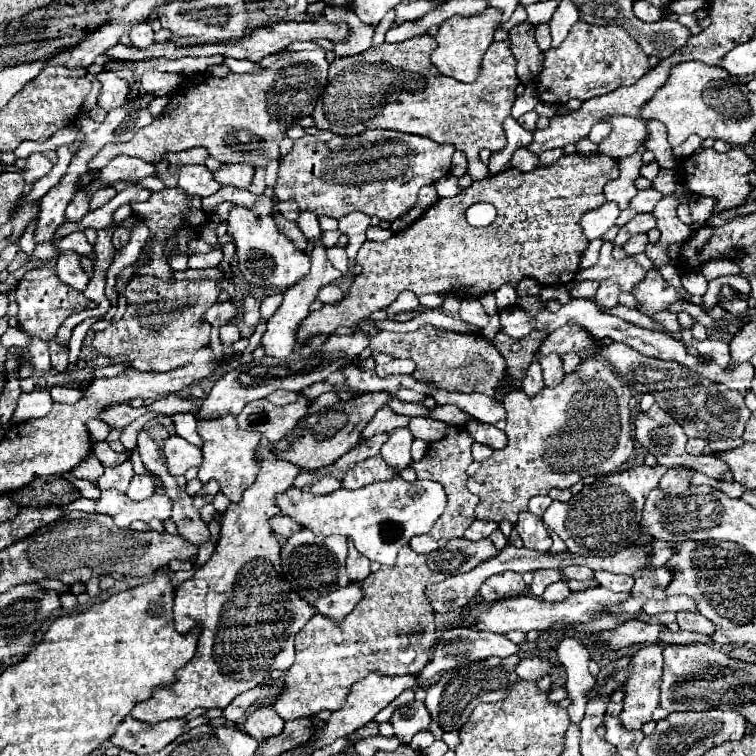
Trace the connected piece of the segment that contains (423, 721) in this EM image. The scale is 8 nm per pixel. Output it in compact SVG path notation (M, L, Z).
M413 702L411 706L401 706L401 708L397 708L393 712L391 724L395 728L395 736L403 744L409 744L415 732L429 730L431 716L429 716L429 712L427 712L423 702Z

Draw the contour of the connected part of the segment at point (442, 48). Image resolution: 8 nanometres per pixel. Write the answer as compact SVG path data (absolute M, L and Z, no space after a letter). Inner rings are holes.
M487 8L481 14L475 16L453 16L445 22L441 22L439 32L435 36L437 40L437 50L431 54L433 66L439 70L443 76L451 76L459 82L475 82L481 76L481 64L483 64L483 54L493 42L493 34L501 22L501 12L497 8Z

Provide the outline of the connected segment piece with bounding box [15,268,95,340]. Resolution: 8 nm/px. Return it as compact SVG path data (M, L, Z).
M51 268L29 270L17 286L17 298L15 300L19 304L19 314L17 314L19 328L27 336L37 336L41 340L51 340L57 334L59 322L63 322L63 318L69 318L71 314L77 314L85 308L95 308L95 304L91 300L87 300L83 296L83 292L63 284Z

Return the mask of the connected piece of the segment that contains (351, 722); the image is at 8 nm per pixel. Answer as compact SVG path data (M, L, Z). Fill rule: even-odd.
M367 674L365 678L361 678L359 682L353 684L349 696L347 696L347 702L341 710L333 712L331 718L327 720L327 726L323 730L317 730L315 732L315 742L313 742L313 748L321 748L321 746L327 746L331 742L335 742L337 738L345 738L349 734L353 734L355 730L359 730L361 726L365 726L367 722L371 722L375 718L375 714L379 710L383 710L391 700L395 700L401 692L405 690L415 690L419 688L419 680L417 676L381 676L381 674Z

